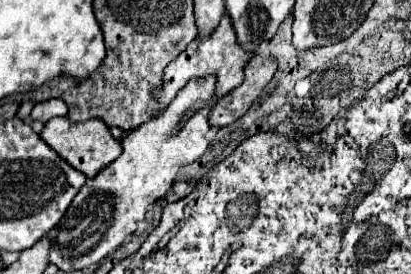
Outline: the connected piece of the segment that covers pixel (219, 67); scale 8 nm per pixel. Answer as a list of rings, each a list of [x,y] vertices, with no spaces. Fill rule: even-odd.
[[[222,16],[218,28],[214,28],[214,32],[208,38],[194,38],[194,42],[190,42],[186,46],[186,50],[182,54],[178,54],[176,60],[172,60],[166,70],[164,70],[164,88],[162,92],[158,92],[156,100],[158,104],[162,104],[162,108],[166,108],[174,96],[178,94],[178,90],[192,78],[198,76],[208,76],[208,74],[216,74],[218,76],[218,96],[224,96],[226,92],[230,92],[232,88],[240,86],[244,80],[244,66],[250,62],[254,54],[246,52],[240,44],[238,38],[234,36],[234,26],[230,26],[230,16]]]

